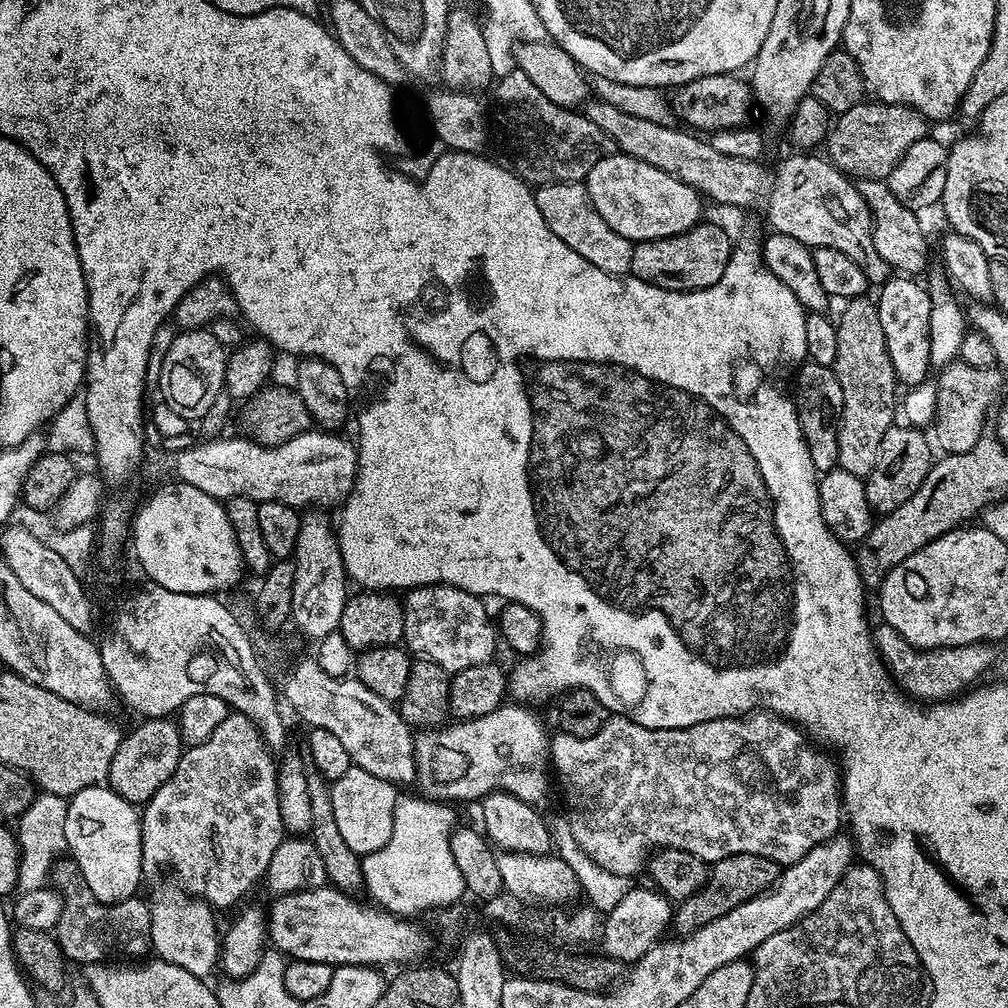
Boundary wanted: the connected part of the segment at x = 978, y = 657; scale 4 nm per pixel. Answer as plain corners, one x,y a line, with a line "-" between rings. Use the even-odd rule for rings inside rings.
887,626
875,629
874,643
893,681
899,685
905,696
916,702
939,702
961,693
969,686
975,685
976,678
991,664
993,667
998,660
997,645
992,642
917,650

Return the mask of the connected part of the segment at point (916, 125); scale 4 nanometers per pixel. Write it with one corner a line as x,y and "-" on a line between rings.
868,103
856,104
835,117
826,139
826,156
849,177
884,180
894,170
902,154
906,154
914,142
929,135
930,124
921,112
915,112
904,104

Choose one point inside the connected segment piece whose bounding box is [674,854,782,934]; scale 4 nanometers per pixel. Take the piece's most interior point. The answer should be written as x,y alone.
734,880

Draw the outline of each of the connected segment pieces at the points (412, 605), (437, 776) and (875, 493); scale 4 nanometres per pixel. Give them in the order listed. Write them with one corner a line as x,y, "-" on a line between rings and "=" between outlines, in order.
427,584
403,597
403,643
413,657
442,666
450,674
489,663
498,652
498,632
484,609
485,601
449,584
=
505,702
490,714
482,714
473,720
460,720
459,722
448,722
438,728
425,728
415,733
416,742
416,779
415,783
420,784
419,791
425,797
441,802
456,802
452,800
476,800
483,801
484,797
492,792
508,792
511,796
517,796
519,800
537,802
544,796
544,791
548,788
548,776
550,780
550,732
544,729
544,724
531,712
531,707
525,706
520,702
=
893,426
886,430
886,434
882,434
876,461
866,478
864,493
869,508
876,514
898,510
898,506
902,506
902,502
906,502
906,498
910,498
916,493
918,486
922,486
934,463
934,448
929,437
924,437
924,432
919,427
903,427

